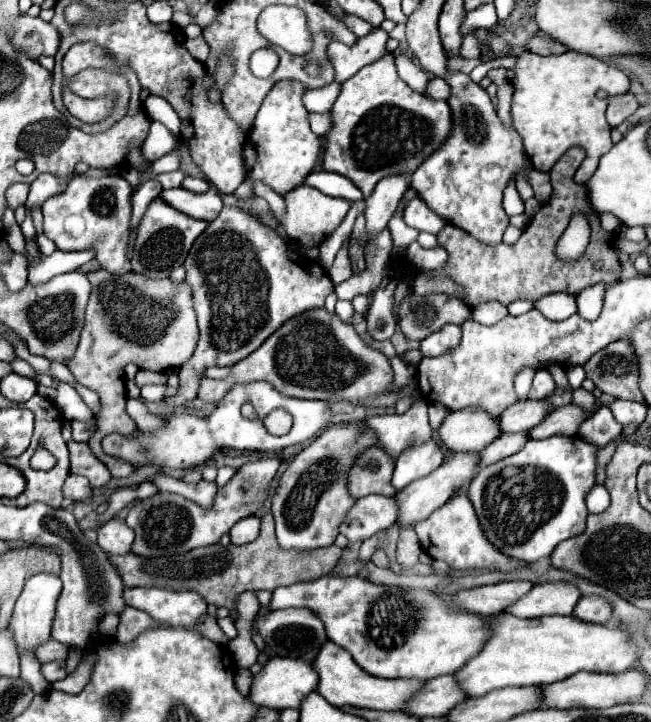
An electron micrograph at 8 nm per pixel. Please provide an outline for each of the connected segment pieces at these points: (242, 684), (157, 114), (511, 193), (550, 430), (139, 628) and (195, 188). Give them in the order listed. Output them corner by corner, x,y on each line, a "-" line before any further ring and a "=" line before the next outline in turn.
237,670
235,674
235,686
243,696
249,696
249,684
253,682
253,676
249,670
=
147,96
145,100
145,109
153,120
163,122
167,128
173,130
173,136
181,136
181,120
177,120
177,114
173,112
173,108
169,108
167,100
161,96
=
511,180
503,192
503,208
507,212
507,216
515,216
515,214
523,214
523,200
515,188
515,182
=
567,404
561,408
555,408
539,426
535,426
529,436
539,440
539,438
549,438
549,436
575,436
579,426
587,420
585,408
577,404
=
127,606
125,612
119,616
119,628
117,628
117,644
127,644
131,640
135,640
141,632
145,630
151,630
151,628
159,628
163,624
157,624
147,612
143,610
137,610
137,608
131,608
=
187,176
181,186
191,190
191,192
205,192
205,190
209,190
209,182
203,180
203,178
197,178
197,176

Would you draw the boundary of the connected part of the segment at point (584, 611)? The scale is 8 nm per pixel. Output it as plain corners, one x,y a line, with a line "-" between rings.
583,596
573,612
573,616
585,622
607,624
613,618
613,606
601,596

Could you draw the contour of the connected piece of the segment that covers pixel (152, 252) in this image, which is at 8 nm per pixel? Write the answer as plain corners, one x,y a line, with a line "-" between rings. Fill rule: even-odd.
157,196
151,202
149,210
145,212
145,216
139,224
139,230
137,230
137,238
135,238
135,246
133,246
133,254
131,254
133,272
145,274
149,278
167,278
173,268
179,268
183,264
185,256
189,254
191,244
207,226
209,226
209,222
193,220
191,216
185,216
183,212
169,208
169,204
165,204

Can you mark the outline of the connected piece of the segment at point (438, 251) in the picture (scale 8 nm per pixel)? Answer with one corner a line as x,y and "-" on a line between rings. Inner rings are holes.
417,241
407,247
407,257
421,271
441,270
447,264
449,254
445,248
421,248

